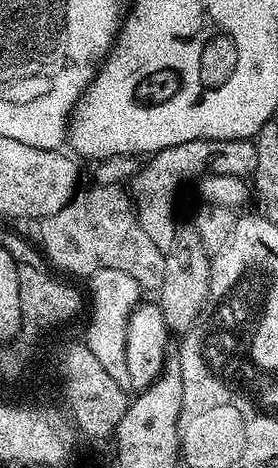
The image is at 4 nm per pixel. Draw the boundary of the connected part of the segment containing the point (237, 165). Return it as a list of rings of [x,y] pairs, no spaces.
[[[247,138],[234,140],[190,140],[186,144],[174,144],[159,150],[147,159],[130,179],[130,197],[136,208],[136,215],[146,236],[162,251],[168,251],[174,244],[178,221],[176,222],[176,193],[183,182],[191,183],[205,174],[239,174],[251,176],[258,164],[255,141]]]

